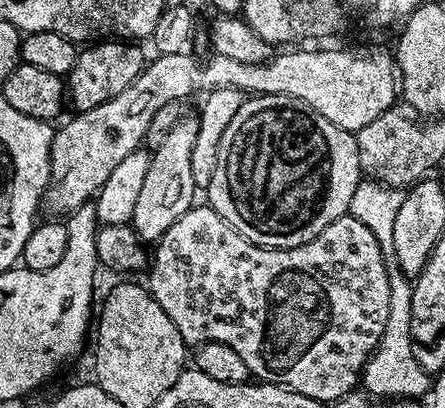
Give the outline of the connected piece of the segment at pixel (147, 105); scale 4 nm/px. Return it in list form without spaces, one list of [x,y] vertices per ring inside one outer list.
[[[327,48],[324,52],[287,52],[291,50],[283,50],[267,61],[261,62],[259,65],[252,63],[237,62],[236,59],[225,58],[216,54],[209,55],[208,60],[198,60],[195,54],[165,54],[164,56],[156,55],[155,61],[148,63],[144,67],[143,73],[139,75],[129,86],[125,86],[125,90],[121,90],[121,94],[117,94],[113,98],[109,98],[105,102],[101,102],[101,106],[93,106],[93,110],[85,110],[78,114],[72,115],[72,120],[62,129],[56,131],[53,142],[51,143],[51,180],[47,184],[47,189],[43,192],[42,207],[47,208],[56,217],[63,218],[68,214],[75,212],[82,204],[88,203],[98,193],[99,188],[105,182],[105,178],[109,178],[109,174],[113,174],[113,170],[122,160],[129,154],[140,151],[141,145],[147,139],[147,131],[153,122],[153,114],[157,114],[157,110],[161,110],[161,106],[165,106],[165,102],[173,102],[174,100],[186,101],[186,96],[191,96],[194,92],[206,94],[219,87],[235,87],[246,94],[258,94],[261,96],[292,96],[293,98],[301,98],[301,102],[305,102],[305,106],[313,106],[313,110],[317,110],[317,114],[321,114],[325,118],[329,118],[329,122],[333,122],[333,126],[341,126],[341,130],[349,133],[357,133],[365,126],[369,126],[369,122],[373,122],[373,118],[377,118],[383,112],[389,111],[390,108],[396,107],[397,104],[397,69],[390,51],[387,52],[383,48],[359,48],[354,52],[351,48]]]

